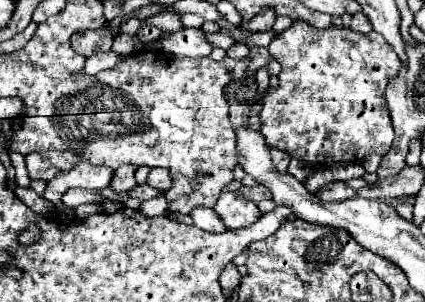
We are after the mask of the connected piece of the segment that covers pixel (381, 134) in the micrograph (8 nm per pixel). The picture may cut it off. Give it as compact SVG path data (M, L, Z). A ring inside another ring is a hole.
M297 20L271 42L271 56L277 58L283 70L279 74L279 86L269 88L267 96L261 100L261 132L267 138L267 146L285 150L293 158L319 166L331 162L357 162L367 154L387 154L395 132L387 114L385 86L389 78L399 72L401 62L383 36L377 32L357 34L349 28L315 30Z

